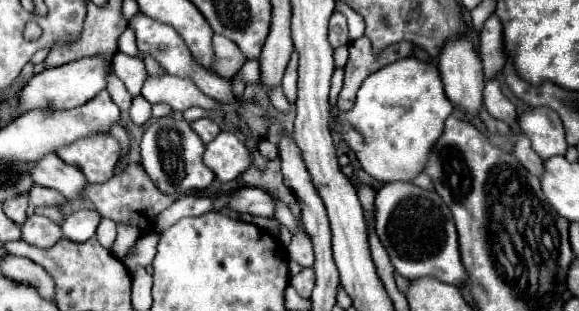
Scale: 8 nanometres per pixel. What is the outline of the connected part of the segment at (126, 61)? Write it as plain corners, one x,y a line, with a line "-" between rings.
116,52
114,54
114,60
112,60
112,70
124,82
126,90
132,96
138,96
140,94
140,88
142,88
142,84
146,80
146,68
144,68
142,60
132,58
132,56
126,56
122,52

